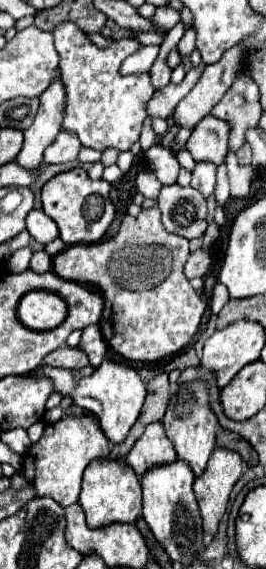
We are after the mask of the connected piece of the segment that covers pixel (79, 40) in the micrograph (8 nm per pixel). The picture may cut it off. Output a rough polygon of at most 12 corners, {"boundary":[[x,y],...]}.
{"boundary":[[54,29],[62,129],[84,147],[130,151],[154,95],[150,73],[120,75],[136,39],[96,47]]}

